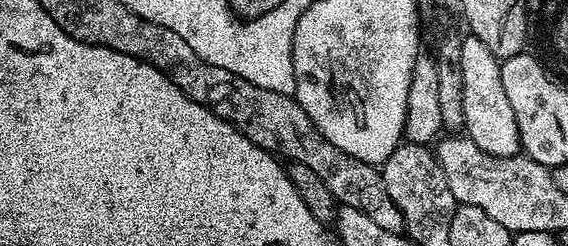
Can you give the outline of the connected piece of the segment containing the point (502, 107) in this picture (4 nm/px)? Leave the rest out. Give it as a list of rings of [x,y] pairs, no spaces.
[[[470,34],[462,37],[461,50],[461,94],[465,102],[466,139],[473,141],[485,154],[494,156],[520,155],[519,131],[517,118],[513,118],[513,106],[509,106],[509,98],[501,86],[500,59],[493,55],[489,46]]]

